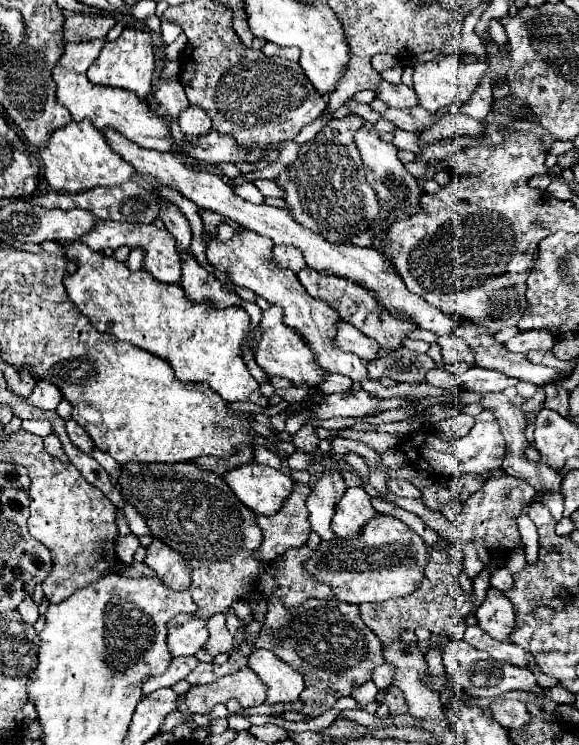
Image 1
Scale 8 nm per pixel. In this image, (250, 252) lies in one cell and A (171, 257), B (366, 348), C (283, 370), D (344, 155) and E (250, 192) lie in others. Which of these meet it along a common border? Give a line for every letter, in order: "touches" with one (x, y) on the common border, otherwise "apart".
A: apart
B: touches (342, 350)
C: touches (302, 335)
D: apart
E: apart

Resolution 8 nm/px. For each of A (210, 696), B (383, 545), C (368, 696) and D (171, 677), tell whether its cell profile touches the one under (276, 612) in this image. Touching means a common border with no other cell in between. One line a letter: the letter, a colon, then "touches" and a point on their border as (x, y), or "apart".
A: touches (221, 677)
B: touches (345, 601)
C: touches (358, 685)
D: touches (191, 671)

